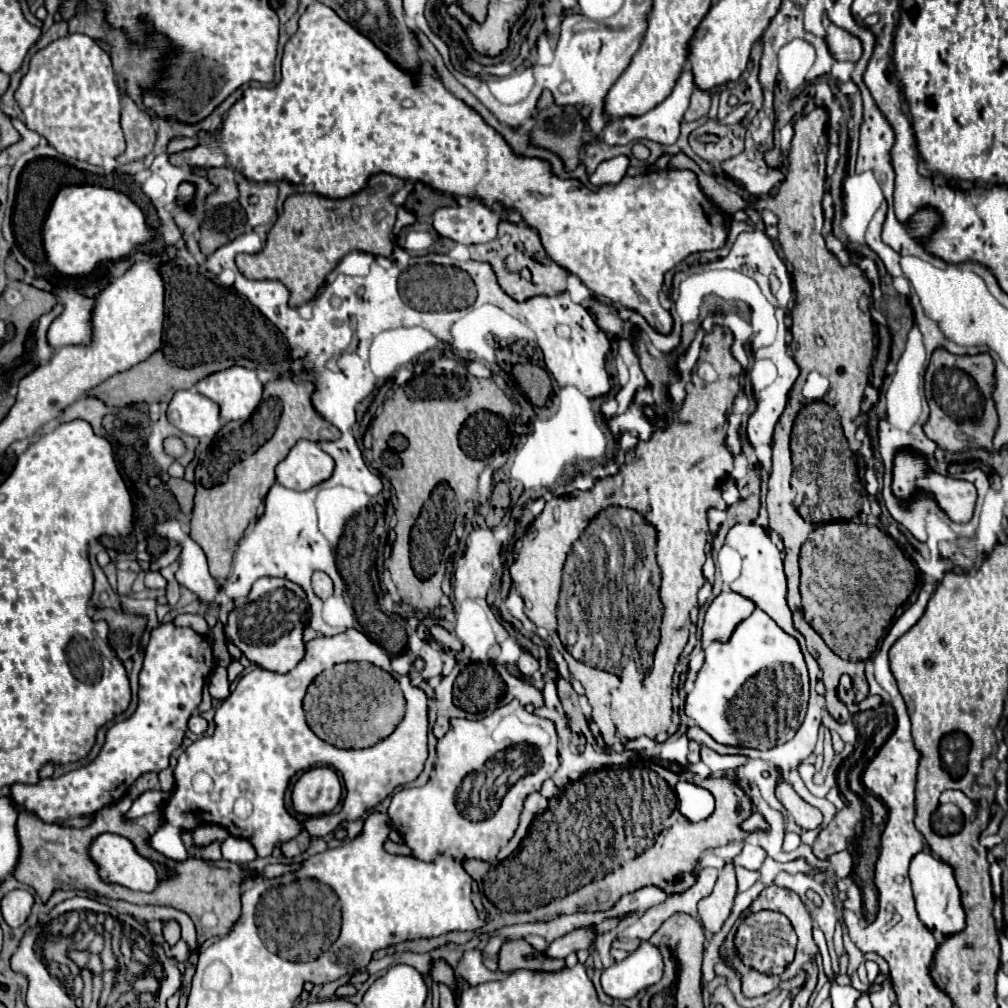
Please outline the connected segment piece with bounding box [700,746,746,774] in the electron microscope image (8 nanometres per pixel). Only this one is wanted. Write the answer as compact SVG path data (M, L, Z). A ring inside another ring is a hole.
M702 746L702 752L700 752L700 758L702 762L712 770L712 774L718 774L718 772L728 772L732 768L738 768L746 762L744 756L720 756L716 754L714 750Z

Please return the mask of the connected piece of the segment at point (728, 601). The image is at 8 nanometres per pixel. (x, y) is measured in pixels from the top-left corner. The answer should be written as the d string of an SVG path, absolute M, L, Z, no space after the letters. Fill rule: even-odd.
M722 592L720 596L714 598L714 602L706 612L704 626L702 626L702 640L708 640L708 642L728 640L736 624L746 620L754 608L756 606L748 598L736 592Z

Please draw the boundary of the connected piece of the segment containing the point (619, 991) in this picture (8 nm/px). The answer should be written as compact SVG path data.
M644 942L622 962L616 962L602 972L602 988L616 1000L628 1000L662 976L662 956L656 946Z

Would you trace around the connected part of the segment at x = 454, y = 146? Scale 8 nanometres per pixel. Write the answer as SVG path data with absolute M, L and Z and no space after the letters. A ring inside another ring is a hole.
M314 2L312 4L312 22L302 22L298 24L298 30L294 36L290 36L290 40L284 46L284 54L282 54L282 80L280 84L276 84L274 88L268 90L268 94L256 94L256 88L248 88L242 98L228 110L226 118L222 120L222 126L216 132L200 132L198 140L202 144L196 144L190 150L182 150L178 154L170 154L170 164L174 166L208 166L208 168L222 168L222 166L230 166L232 170L240 172L242 176L246 176L248 180L254 182L276 182L276 180L286 180L292 182L296 186L306 186L308 190L312 188L312 192L328 196L328 198L346 198L356 194L358 190L362 190L368 182L368 178L372 174L392 174L398 176L402 180L412 180L412 182L424 182L436 190L448 192L448 194L460 194L460 196L478 196L484 204L488 204L490 208L494 208L496 204L502 204L506 208L514 208L522 214L524 222L532 228L536 228L540 232L544 250L548 252L548 256L560 264L564 270L568 270L570 274L578 276L590 290L594 290L594 294L598 298L608 298L610 302L622 304L630 310L636 310L638 314L642 314L646 318L646 322L660 334L670 334L674 320L670 316L668 310L662 308L660 304L660 290L664 284L664 274L668 270L672 270L674 266L678 266L684 258L688 258L694 252L706 252L706 250L718 250L726 244L728 238L728 230L730 230L730 216L726 212L722 212L712 200L708 200L708 196L702 192L698 178L694 172L690 170L674 170L674 168L664 168L664 170L650 170L646 174L638 174L638 176L624 176L618 184L612 184L612 190L598 190L592 192L588 188L584 188L578 180L560 180L550 172L548 162L538 160L538 158L520 158L516 154L512 154L508 150L506 140L494 130L490 128L478 112L474 112L472 108L468 108L462 100L458 100L452 92L448 92L444 88L444 84L424 72L420 72L418 76L418 84L412 84L412 76L408 76L408 72L402 72L400 68L396 68L396 64L392 64L366 36L362 36L360 32L356 32L350 24L346 24L332 8L328 8L322 2ZM316 24L316 32L320 32L320 36L312 36L312 26Z

